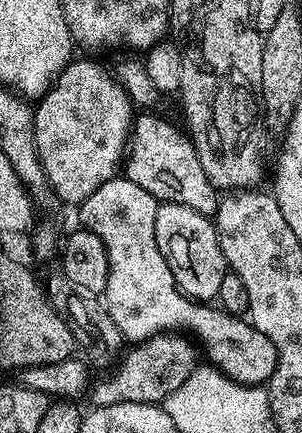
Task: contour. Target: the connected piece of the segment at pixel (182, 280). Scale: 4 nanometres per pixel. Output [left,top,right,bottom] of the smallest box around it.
[155,203,228,303]

